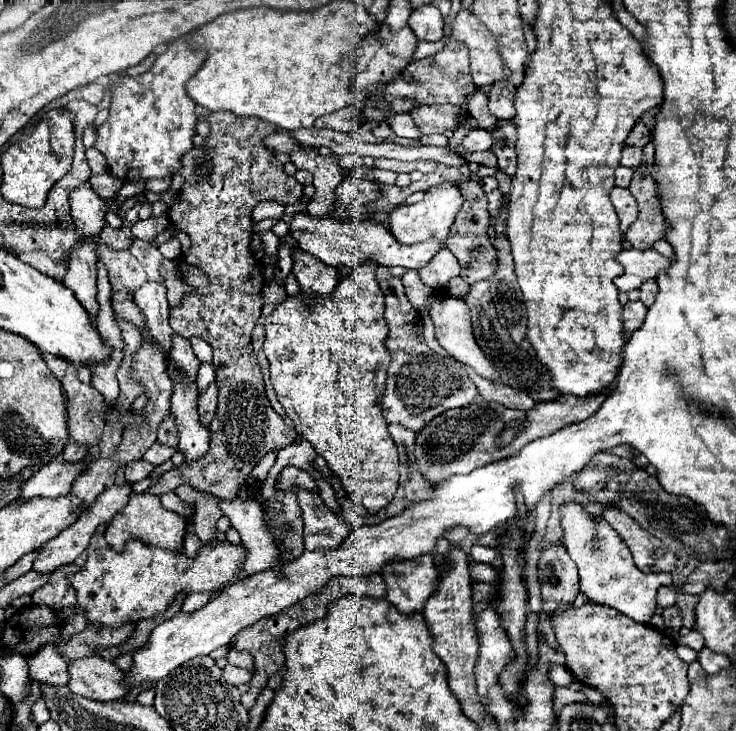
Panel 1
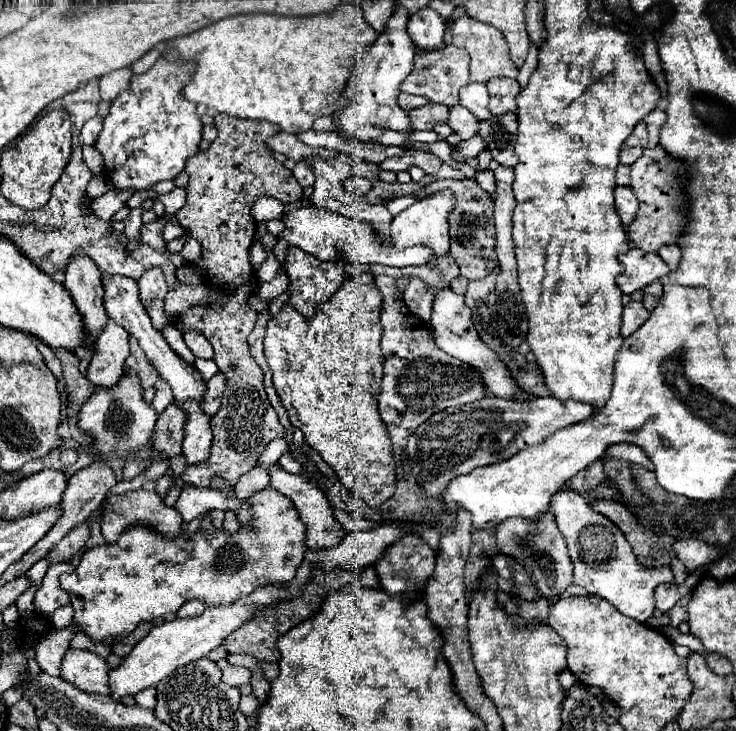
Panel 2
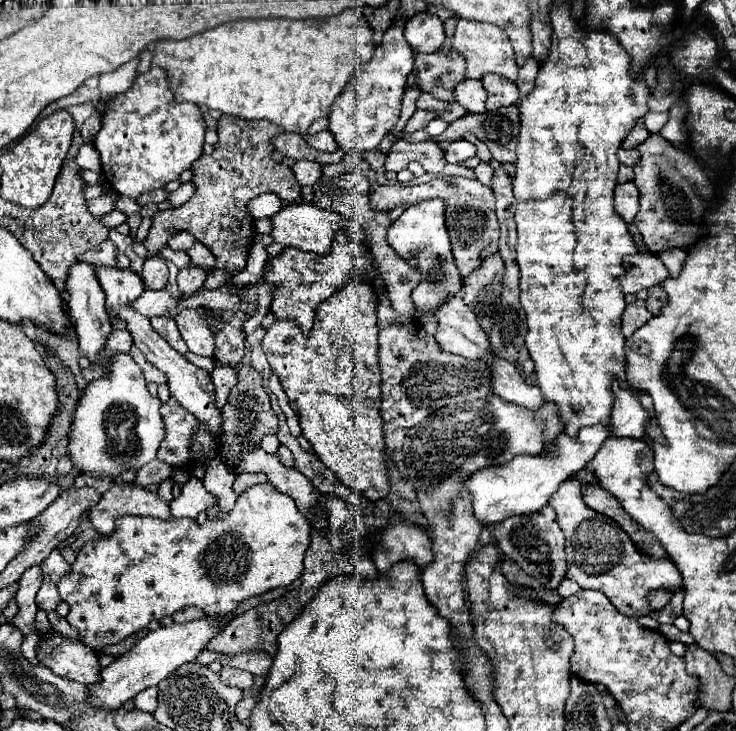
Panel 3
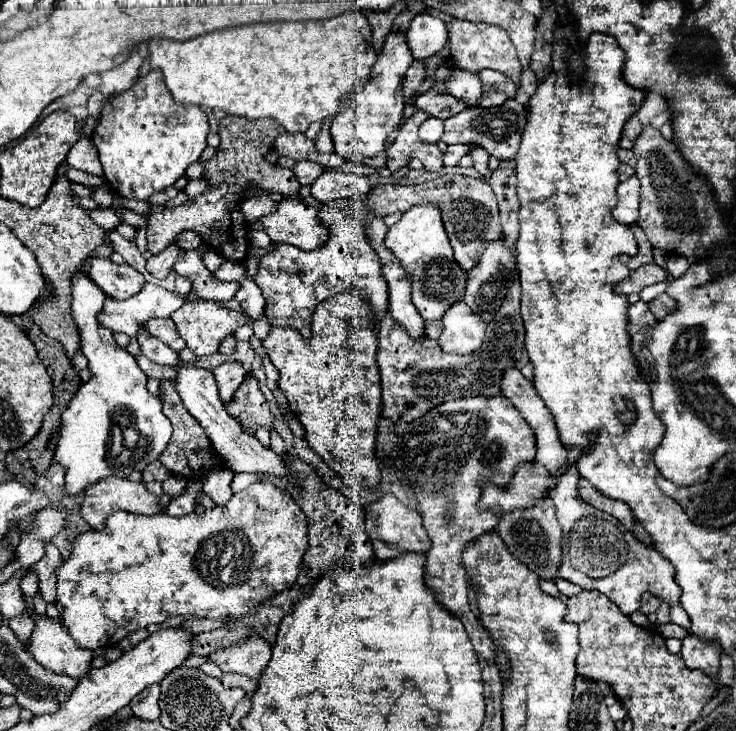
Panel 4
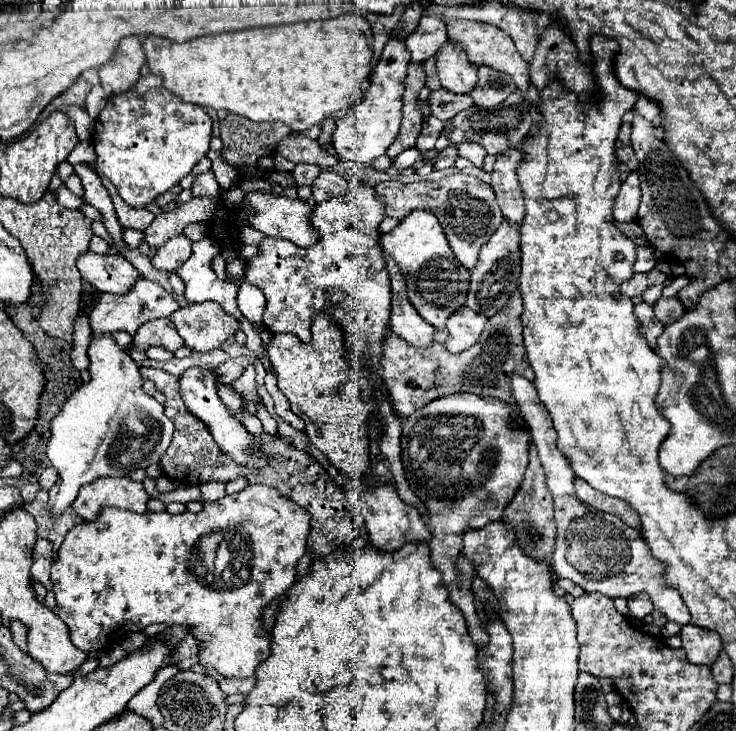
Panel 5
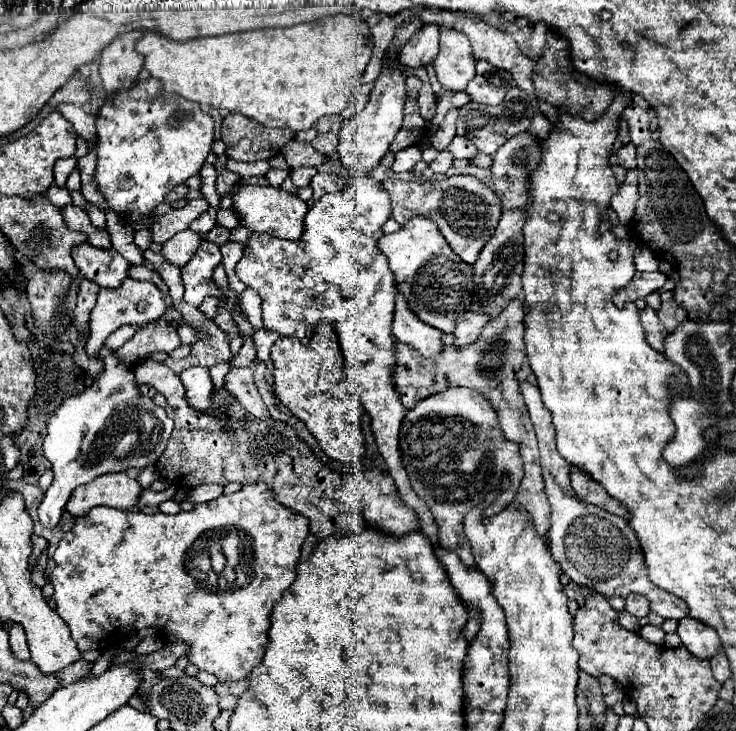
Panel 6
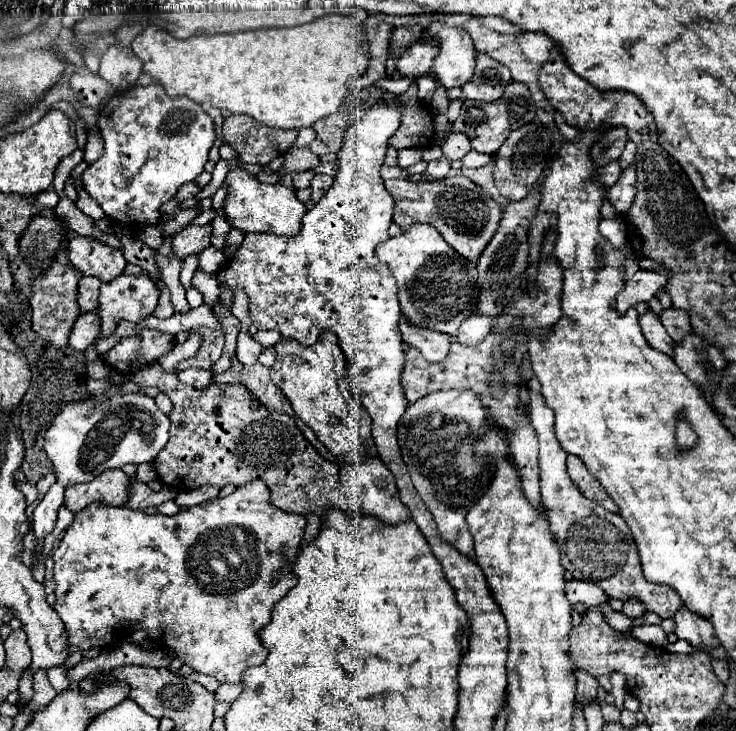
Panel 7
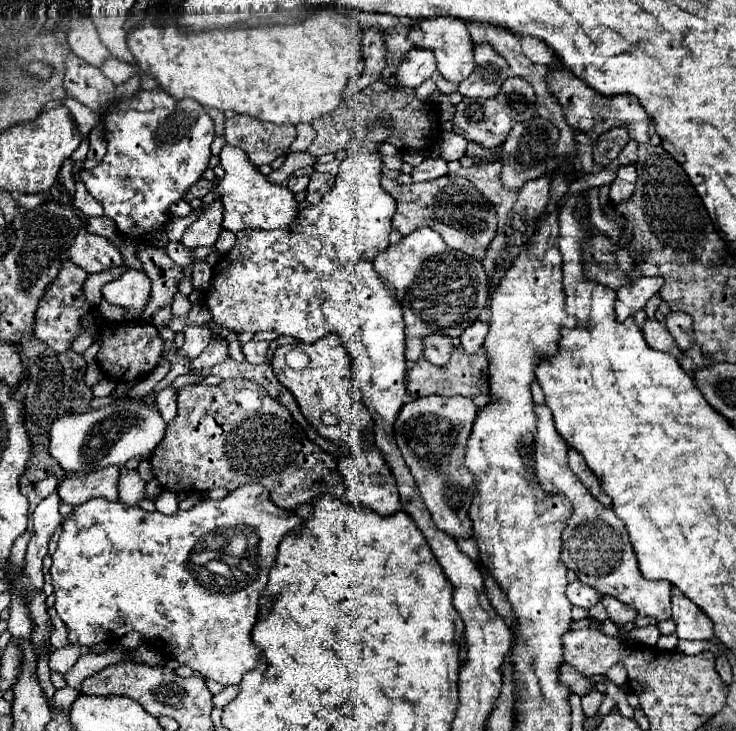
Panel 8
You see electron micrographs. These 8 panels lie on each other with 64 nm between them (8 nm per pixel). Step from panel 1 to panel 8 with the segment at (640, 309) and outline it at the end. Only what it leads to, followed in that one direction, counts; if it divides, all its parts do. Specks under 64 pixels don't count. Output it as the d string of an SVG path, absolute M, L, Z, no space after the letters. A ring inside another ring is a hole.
M646 318L644 326L642 326L642 332L644 332L644 338L646 338L646 342L648 342L650 348L668 352L668 354L672 354L676 360L680 360L682 350L678 348L678 344L674 342L674 338L670 336L670 332L664 328L664 324L662 324L660 320L656 320L656 318Z

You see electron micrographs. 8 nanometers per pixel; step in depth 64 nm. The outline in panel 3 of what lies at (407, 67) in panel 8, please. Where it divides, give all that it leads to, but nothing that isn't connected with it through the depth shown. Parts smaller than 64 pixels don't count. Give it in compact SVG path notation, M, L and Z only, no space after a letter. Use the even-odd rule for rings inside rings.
M432 12L414 14L406 22L404 34L406 34L406 40L410 42L410 46L414 48L414 52L426 52L426 54L438 52L446 38L440 18Z

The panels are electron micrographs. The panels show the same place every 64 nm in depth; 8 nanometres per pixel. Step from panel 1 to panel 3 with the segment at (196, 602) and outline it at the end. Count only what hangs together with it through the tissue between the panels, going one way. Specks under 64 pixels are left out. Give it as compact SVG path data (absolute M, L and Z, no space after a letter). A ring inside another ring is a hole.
M186 607L183 610L176 612L172 618L175 622L182 623L205 617L205 614L196 607Z

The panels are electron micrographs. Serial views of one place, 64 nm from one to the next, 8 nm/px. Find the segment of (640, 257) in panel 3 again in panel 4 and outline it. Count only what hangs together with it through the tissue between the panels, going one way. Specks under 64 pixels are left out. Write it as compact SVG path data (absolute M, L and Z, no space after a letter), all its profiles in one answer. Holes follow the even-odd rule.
M642 264L640 268L636 268L634 272L630 272L628 278L624 278L620 284L618 284L618 290L624 292L624 294L632 294L632 292L640 292L642 288L650 286L650 284L656 284L656 282L662 282L668 278L668 272L658 266L658 264Z

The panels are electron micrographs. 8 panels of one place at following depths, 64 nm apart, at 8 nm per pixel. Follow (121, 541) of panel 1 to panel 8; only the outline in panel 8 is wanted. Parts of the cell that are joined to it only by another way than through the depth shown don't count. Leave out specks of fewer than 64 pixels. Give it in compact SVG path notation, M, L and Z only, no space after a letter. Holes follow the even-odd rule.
M108 466L90 474L68 474L60 484L58 492L62 502L80 506L96 496L106 498L110 502L116 502L118 496L118 478L120 478L120 468Z

